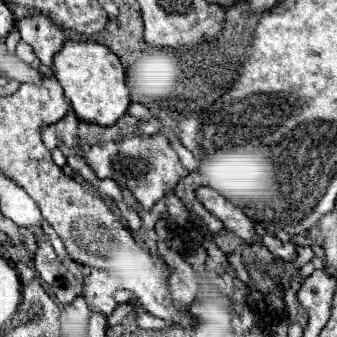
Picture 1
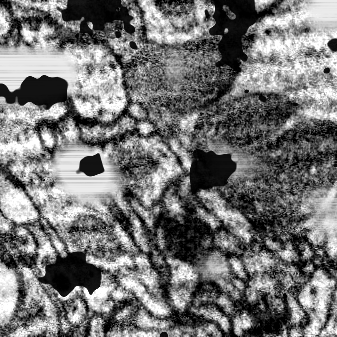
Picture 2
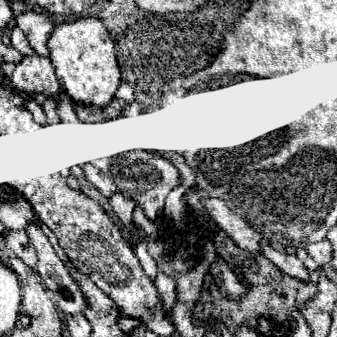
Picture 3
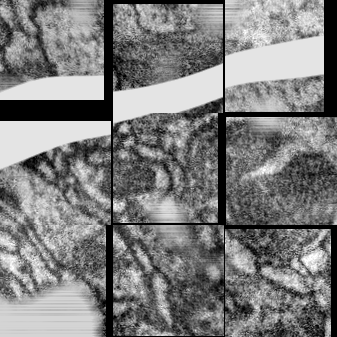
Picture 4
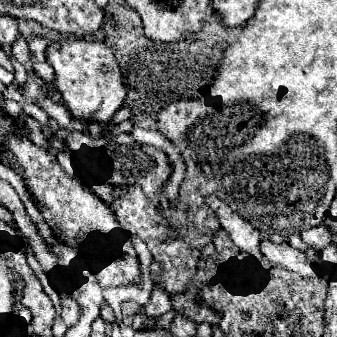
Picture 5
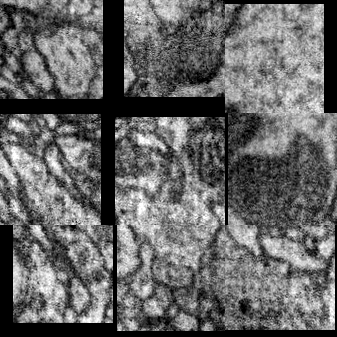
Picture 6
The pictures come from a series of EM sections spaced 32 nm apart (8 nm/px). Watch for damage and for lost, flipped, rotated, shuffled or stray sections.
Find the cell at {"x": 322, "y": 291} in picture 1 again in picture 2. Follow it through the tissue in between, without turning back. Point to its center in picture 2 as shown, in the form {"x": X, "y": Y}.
{"x": 314, "y": 297}

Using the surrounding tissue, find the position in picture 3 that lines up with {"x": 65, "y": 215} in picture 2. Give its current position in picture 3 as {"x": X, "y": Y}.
{"x": 68, "y": 226}

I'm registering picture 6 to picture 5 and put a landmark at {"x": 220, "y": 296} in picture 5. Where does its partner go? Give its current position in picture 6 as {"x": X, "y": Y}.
{"x": 224, "y": 289}

